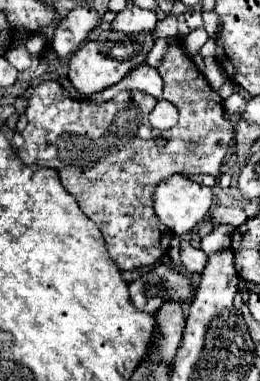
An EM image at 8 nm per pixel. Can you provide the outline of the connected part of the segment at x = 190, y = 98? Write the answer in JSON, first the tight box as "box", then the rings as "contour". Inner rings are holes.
{"box":[19,39,235,271],"contour":[[[171,39],[169,51],[161,63],[161,75],[165,81],[163,99],[171,101],[179,109],[179,123],[167,131],[159,131],[151,127],[147,115],[155,107],[157,99],[141,91],[121,91],[111,101],[105,101],[101,105],[87,105],[71,99],[59,81],[43,81],[33,87],[33,95],[25,111],[29,123],[21,133],[25,145],[19,149],[19,157],[27,165],[35,163],[39,167],[49,167],[57,171],[65,191],[75,197],[81,211],[101,229],[107,241],[109,255],[121,271],[153,265],[169,249],[172,233],[157,219],[157,215],[153,215],[153,207],[151,207],[153,205],[151,195],[157,183],[173,173],[183,173],[183,175],[209,173],[213,177],[219,177],[221,163],[235,135],[233,123],[223,117],[221,97],[211,89],[211,85],[195,67],[191,57],[185,55],[177,39]],[[157,137],[165,137],[167,145],[157,146],[153,141]]]}

